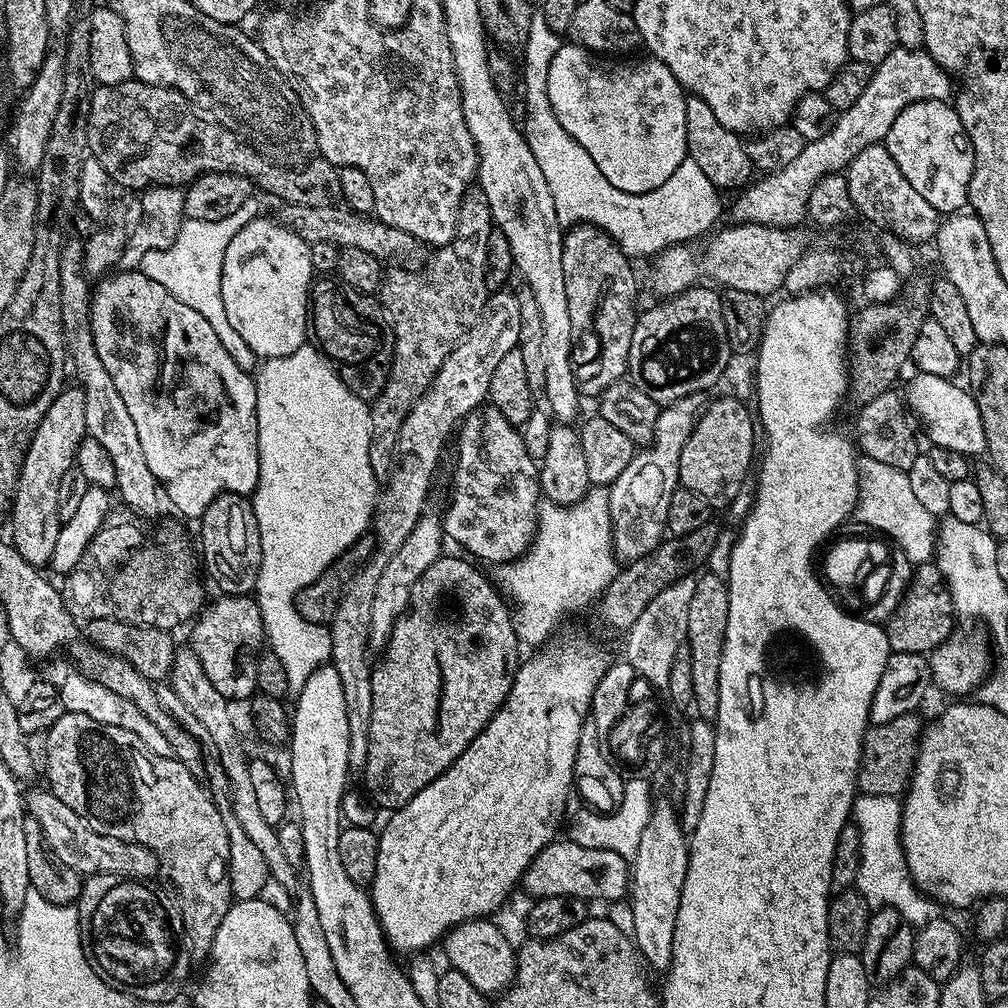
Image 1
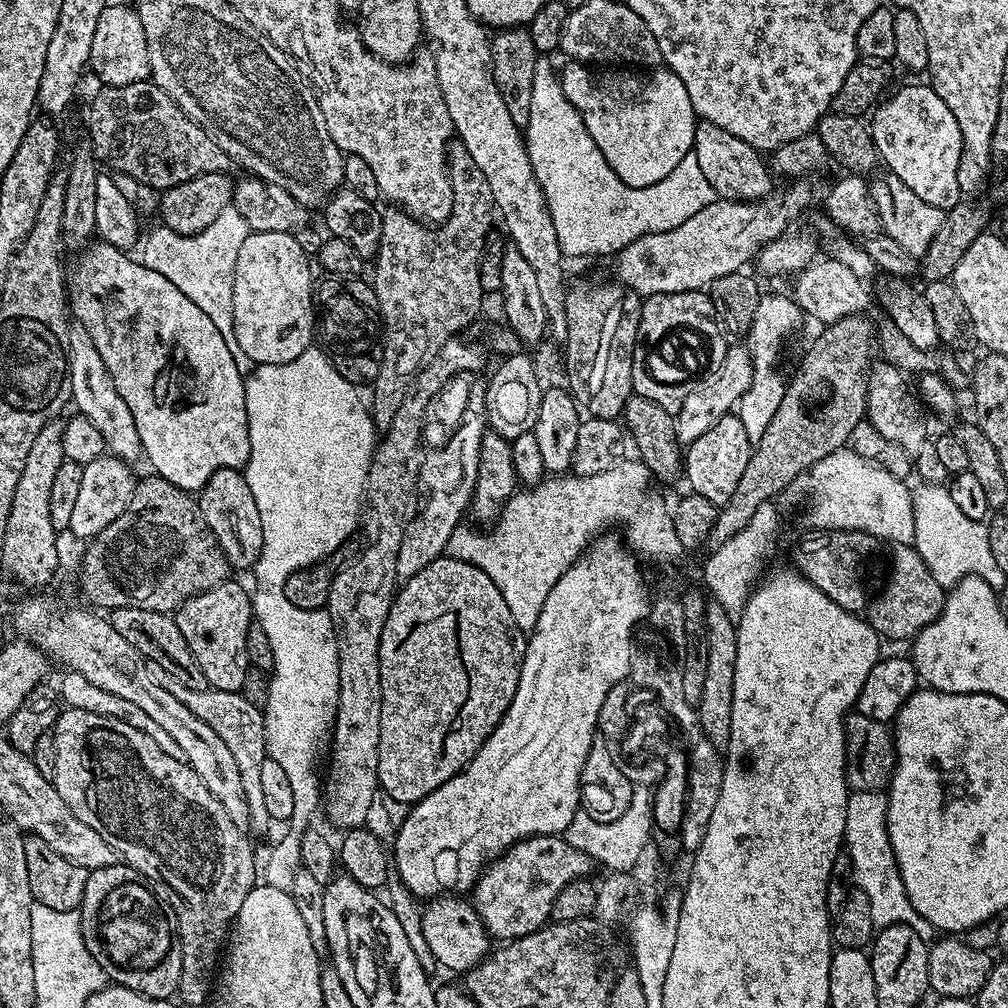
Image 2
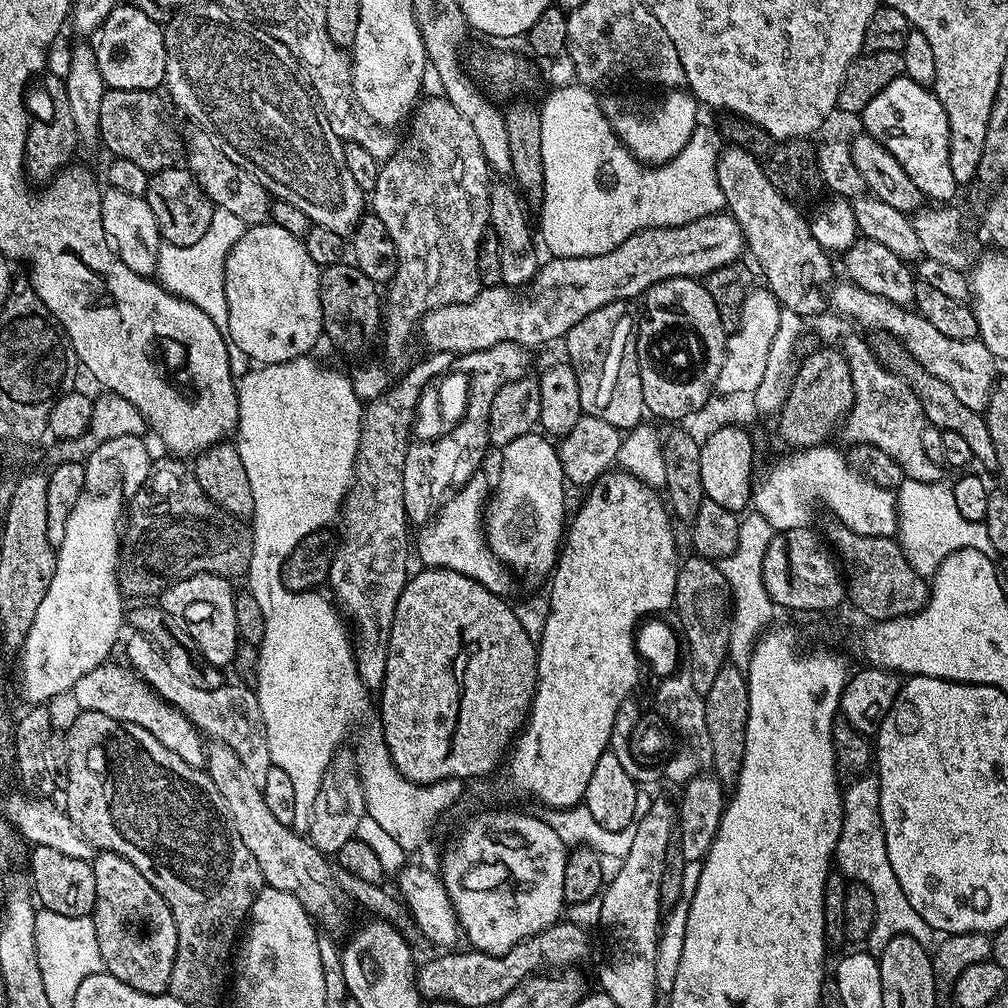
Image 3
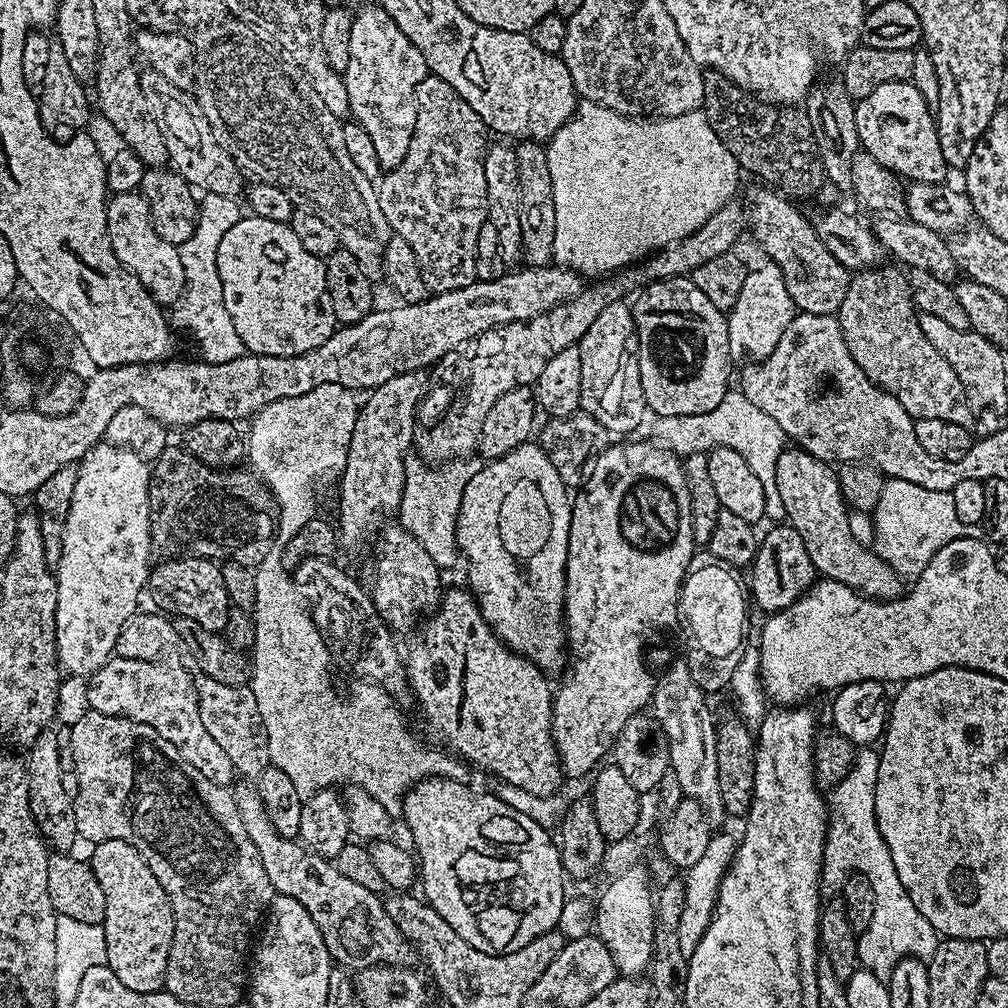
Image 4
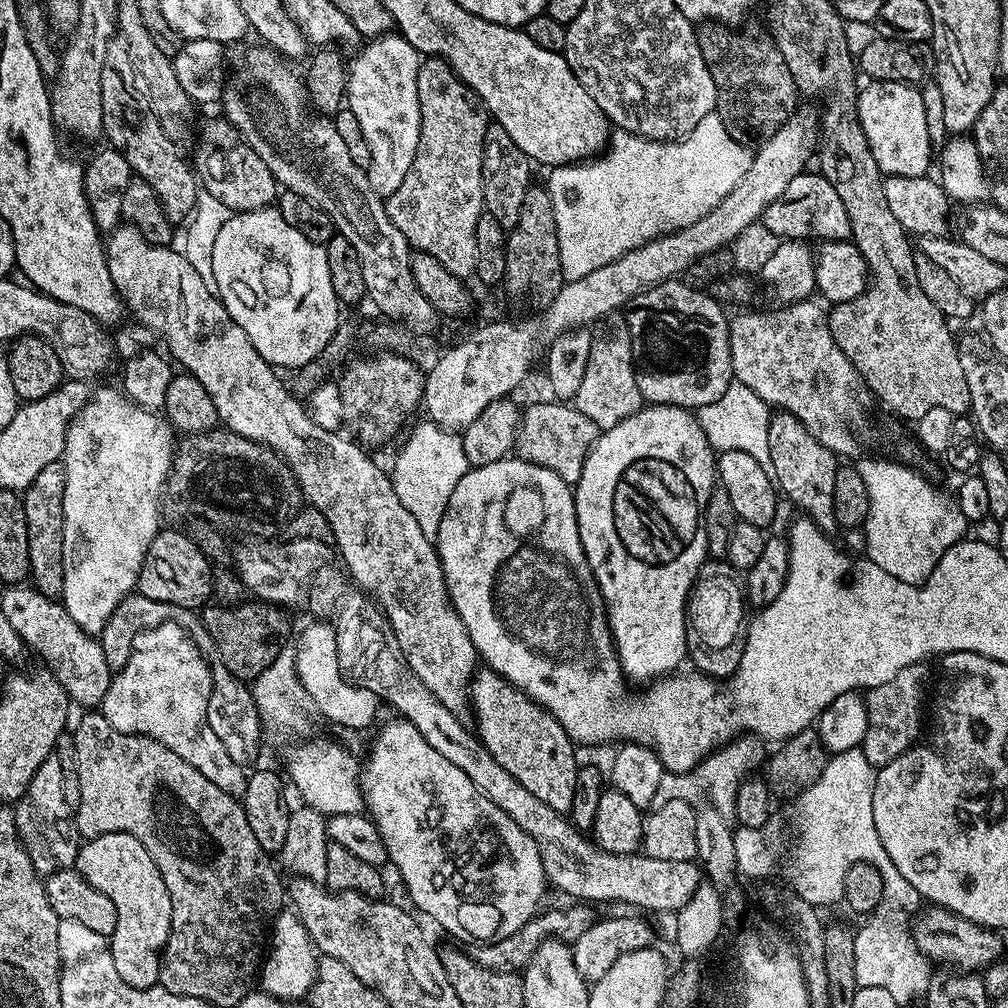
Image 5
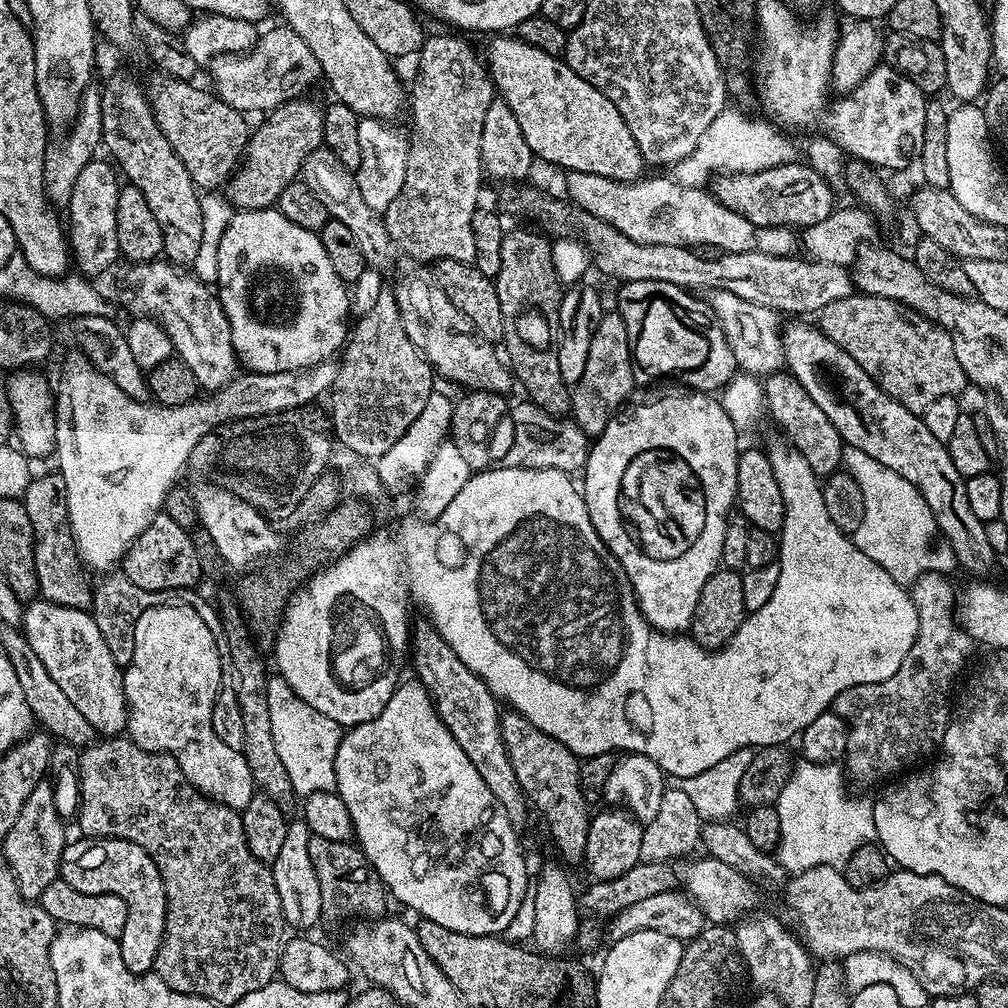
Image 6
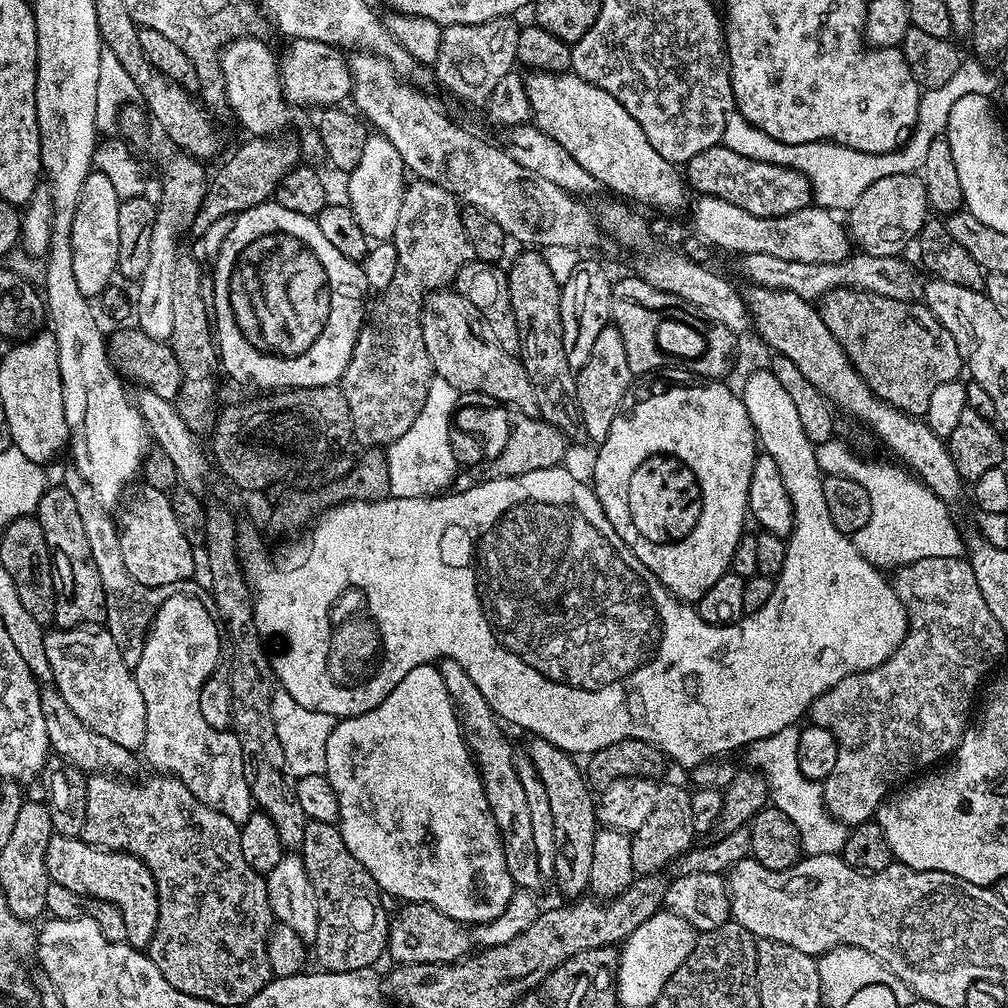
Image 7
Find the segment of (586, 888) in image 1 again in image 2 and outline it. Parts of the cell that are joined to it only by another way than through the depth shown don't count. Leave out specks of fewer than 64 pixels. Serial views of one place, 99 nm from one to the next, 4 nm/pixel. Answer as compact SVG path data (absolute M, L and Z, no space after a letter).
M563 835L531 836L525 840L519 840L499 860L489 863L480 879L476 881L476 886L470 893L470 900L482 918L489 937L496 939L497 936L500 942L517 940L518 937L536 932L549 923L552 903L554 898L558 898L562 886L566 886L572 880L587 877L591 868L594 868L593 860L586 854L574 850L574 846L570 846L570 842L566 842Z

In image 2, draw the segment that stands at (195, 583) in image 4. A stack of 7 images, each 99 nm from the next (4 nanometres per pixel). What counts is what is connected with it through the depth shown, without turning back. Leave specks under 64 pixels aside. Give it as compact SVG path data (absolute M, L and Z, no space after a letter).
M229 578L223 584L214 586L205 592L199 592L196 596L191 596L174 613L178 630L182 630L182 638L186 638L186 646L190 646L202 674L206 674L209 689L218 692L241 691L250 667L246 654L246 632L254 623L252 596L249 589L247 592L242 585L235 584L234 580Z

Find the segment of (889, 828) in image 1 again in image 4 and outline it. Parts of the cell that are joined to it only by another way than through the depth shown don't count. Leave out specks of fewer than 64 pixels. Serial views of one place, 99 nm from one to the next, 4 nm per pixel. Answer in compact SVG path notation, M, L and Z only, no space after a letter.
M861 747L854 758L854 766L850 774L846 774L846 778L842 778L842 782L838 782L838 786L831 789L827 797L828 833L824 843L820 887L825 893L836 894L843 889L850 874L870 878L870 886L874 886L874 918L870 918L870 926L866 926L866 930L859 933L856 941L858 958L861 968L873 972L875 976L887 978L894 970L894 966L898 966L898 962L902 962L907 956L913 956L915 960L928 961L940 945L941 937L934 930L934 926L930 926L930 922L922 918L918 906L910 902L910 894L906 894L906 886L902 886L902 878L898 878L898 870L894 870L894 858L890 858L890 850L878 830L878 818L874 810L874 790L878 786L879 761L880 753L875 747Z

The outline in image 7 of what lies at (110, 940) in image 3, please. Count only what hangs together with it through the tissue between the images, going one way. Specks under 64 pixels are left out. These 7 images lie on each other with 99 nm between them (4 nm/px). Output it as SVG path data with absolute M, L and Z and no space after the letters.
M53 834L50 846L46 846L46 870L51 883L118 906L122 918L126 918L127 943L134 948L147 949L154 938L154 926L158 926L158 890L150 870L136 856L97 848L75 836Z

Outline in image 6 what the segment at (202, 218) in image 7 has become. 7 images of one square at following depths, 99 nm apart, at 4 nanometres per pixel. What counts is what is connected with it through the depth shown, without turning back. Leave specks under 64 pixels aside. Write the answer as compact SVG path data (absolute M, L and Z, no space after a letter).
M300 97L288 100L279 107L273 109L269 116L257 129L249 135L248 144L245 148L244 159L233 173L231 179L224 187L224 196L229 205L239 211L250 209L266 209L273 207L276 200L281 196L286 186L295 181L303 171L305 159L314 150L320 148L324 141L324 111L321 105Z

